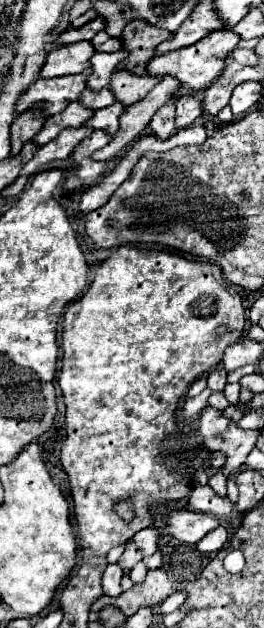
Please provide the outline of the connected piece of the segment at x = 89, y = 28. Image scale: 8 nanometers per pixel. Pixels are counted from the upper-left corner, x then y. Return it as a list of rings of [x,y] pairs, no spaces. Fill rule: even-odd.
[[[95,17],[93,21],[89,21],[83,27],[71,27],[67,31],[63,31],[57,39],[59,45],[69,45],[69,43],[77,43],[77,41],[91,41],[93,35],[97,31],[103,29],[103,17]]]

